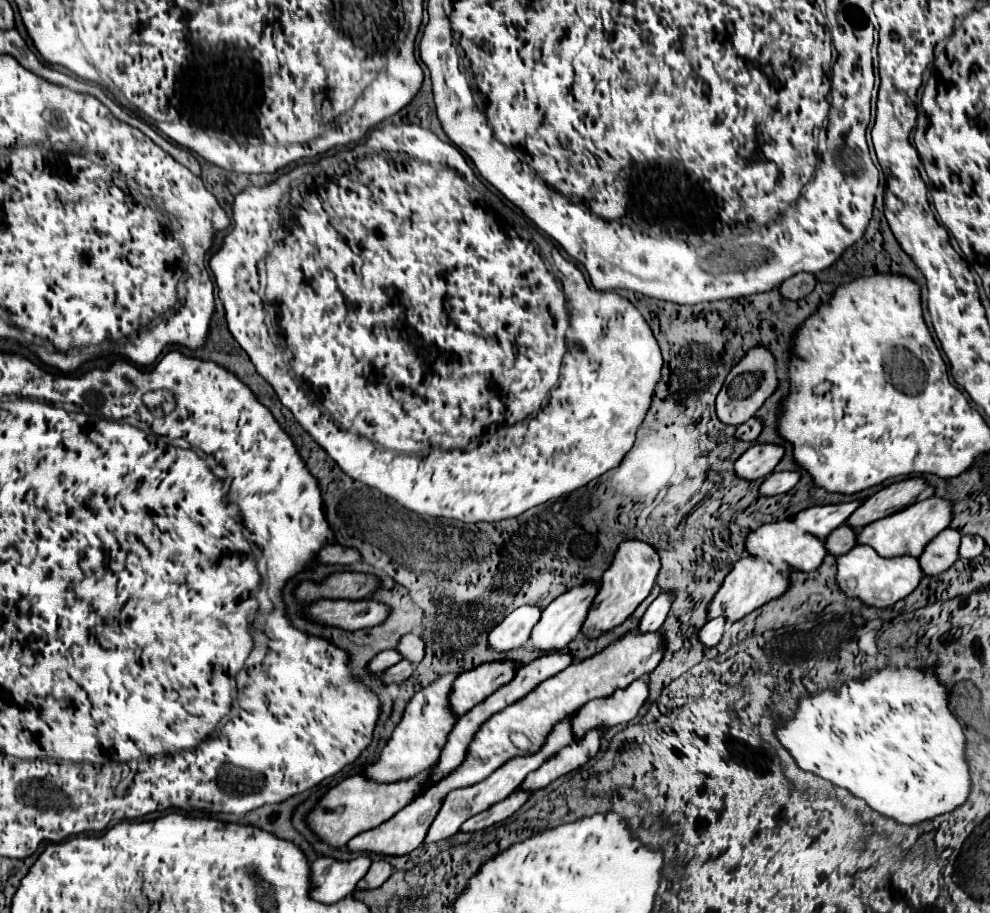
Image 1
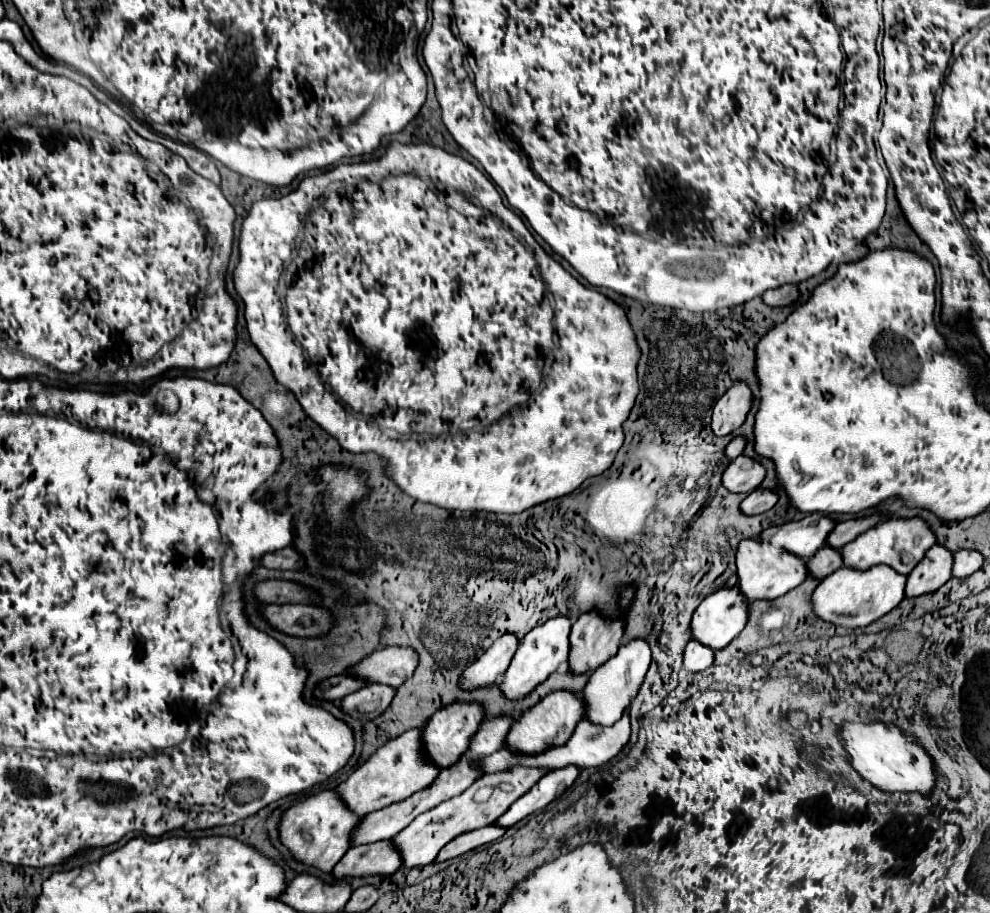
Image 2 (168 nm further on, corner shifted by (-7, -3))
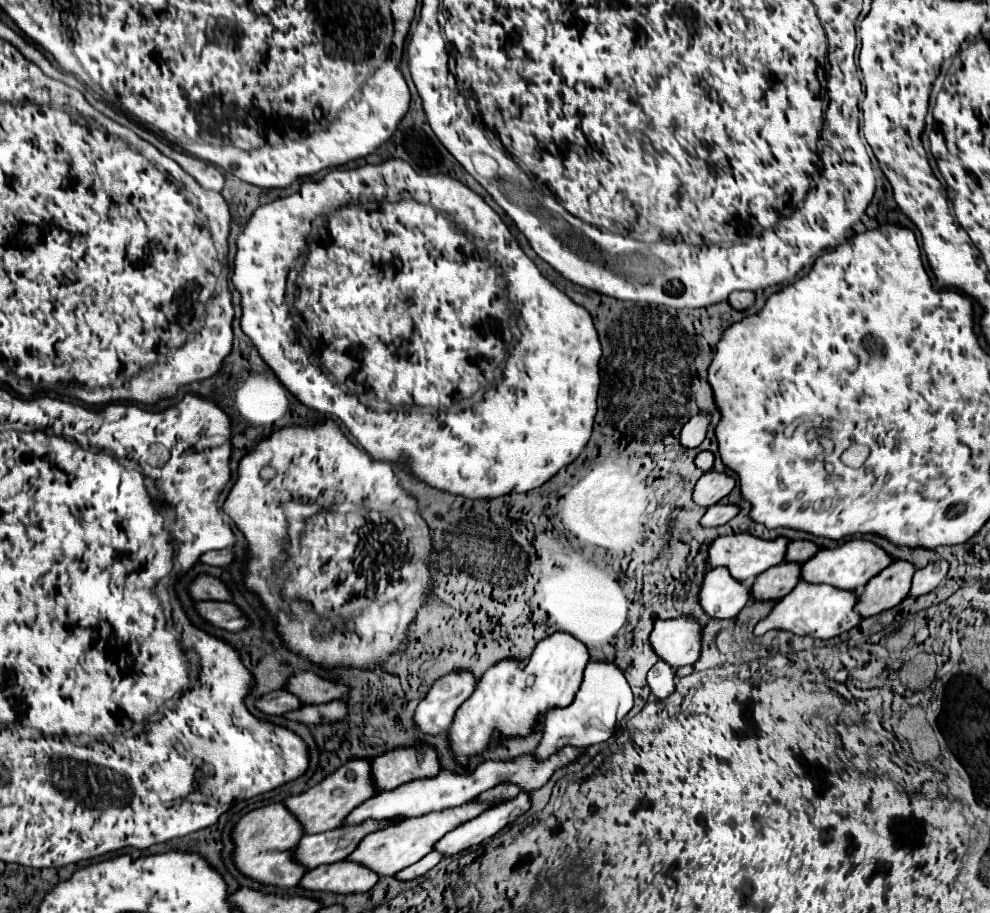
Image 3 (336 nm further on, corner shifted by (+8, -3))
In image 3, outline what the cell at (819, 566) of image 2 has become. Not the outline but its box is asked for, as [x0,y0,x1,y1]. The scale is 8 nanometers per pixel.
[752,563,802,601]

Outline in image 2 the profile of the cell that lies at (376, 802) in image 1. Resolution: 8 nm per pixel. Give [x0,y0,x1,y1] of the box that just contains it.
[279,791,361,873]

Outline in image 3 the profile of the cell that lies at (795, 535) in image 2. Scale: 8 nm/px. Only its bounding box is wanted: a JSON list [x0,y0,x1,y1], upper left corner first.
[708,535,788,583]

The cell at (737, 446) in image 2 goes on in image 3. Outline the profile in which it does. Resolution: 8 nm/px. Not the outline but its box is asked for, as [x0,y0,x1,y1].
[694,451,714,471]

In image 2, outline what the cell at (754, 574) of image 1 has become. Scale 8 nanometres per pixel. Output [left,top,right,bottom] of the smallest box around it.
[691,589,747,649]

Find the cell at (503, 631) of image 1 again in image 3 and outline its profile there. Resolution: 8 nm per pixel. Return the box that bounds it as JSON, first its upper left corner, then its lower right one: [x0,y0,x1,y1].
[416,671,476,733]

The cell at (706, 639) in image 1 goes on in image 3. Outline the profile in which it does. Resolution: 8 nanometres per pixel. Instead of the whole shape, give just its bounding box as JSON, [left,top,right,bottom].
[648,659,676,699]

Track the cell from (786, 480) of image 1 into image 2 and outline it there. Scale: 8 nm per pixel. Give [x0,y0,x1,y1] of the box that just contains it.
[739,489,777,515]

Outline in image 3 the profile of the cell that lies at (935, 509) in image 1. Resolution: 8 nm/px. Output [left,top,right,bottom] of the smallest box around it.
[802,539,892,591]

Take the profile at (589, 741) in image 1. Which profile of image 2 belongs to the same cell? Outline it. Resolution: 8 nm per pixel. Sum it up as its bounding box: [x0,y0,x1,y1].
[493,767,579,829]

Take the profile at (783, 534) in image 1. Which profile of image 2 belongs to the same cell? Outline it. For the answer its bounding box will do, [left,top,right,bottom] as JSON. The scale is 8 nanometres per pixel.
[737,539,807,601]

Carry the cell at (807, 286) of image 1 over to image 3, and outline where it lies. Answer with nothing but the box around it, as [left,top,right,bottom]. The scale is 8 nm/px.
[728,291,756,311]

